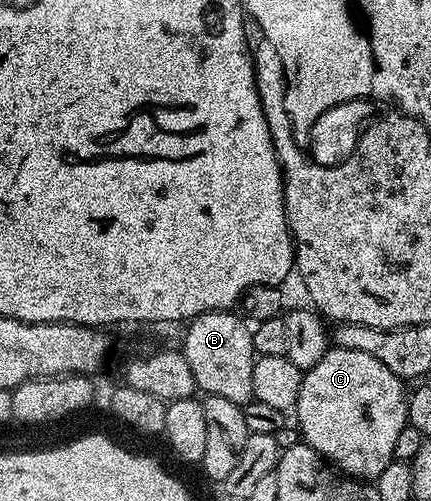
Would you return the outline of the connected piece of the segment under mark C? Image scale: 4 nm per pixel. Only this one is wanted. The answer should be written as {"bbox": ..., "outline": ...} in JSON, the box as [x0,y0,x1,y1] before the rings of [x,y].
{"bbox":[294,347,408,482],"outline":[[[328,347],[325,358],[317,362],[310,370],[303,373],[301,390],[295,403],[294,415],[299,415],[299,428],[303,431],[302,439],[316,454],[323,457],[328,465],[334,466],[340,473],[348,477],[373,482],[395,459],[393,446],[401,430],[408,427],[407,401],[408,389],[389,366],[377,362],[369,354],[361,354],[361,350],[345,350]]]}

